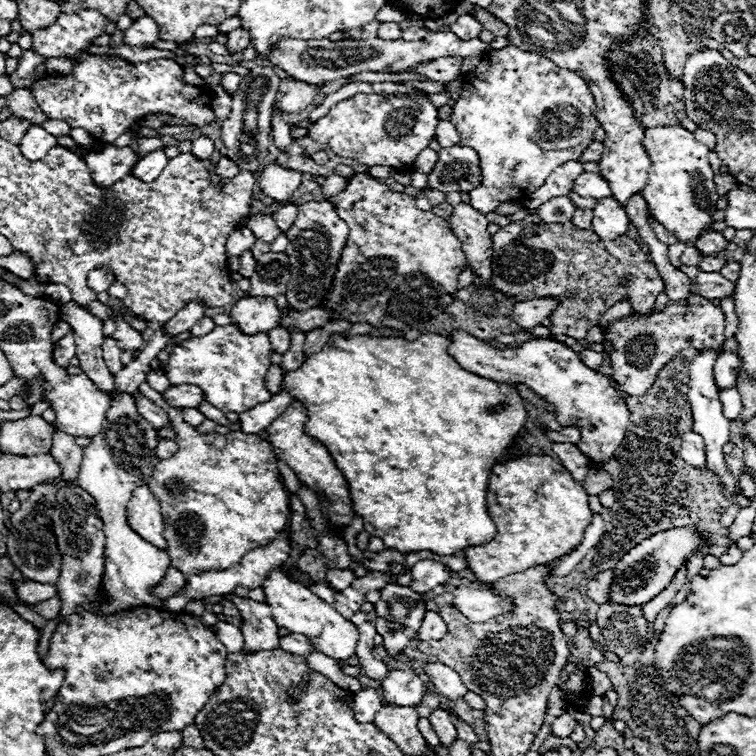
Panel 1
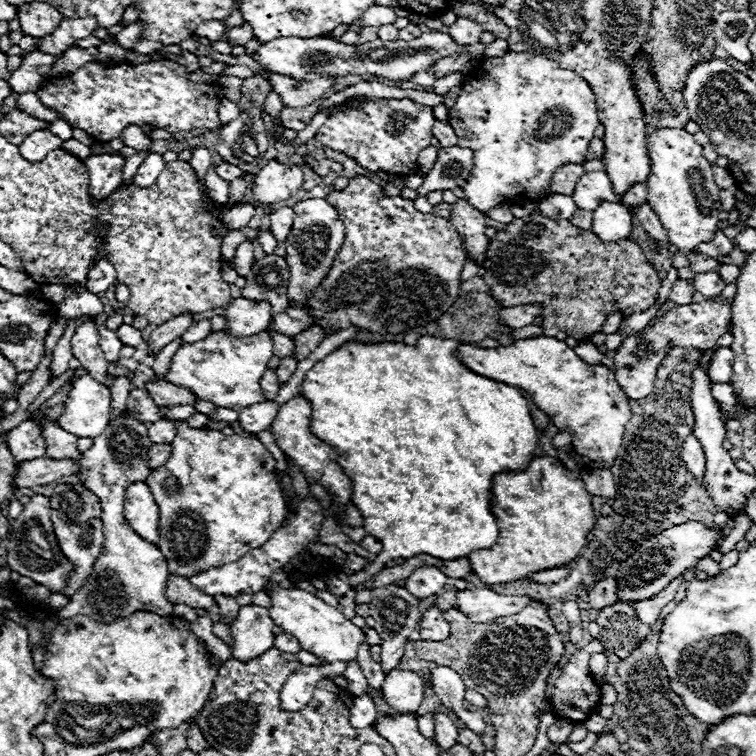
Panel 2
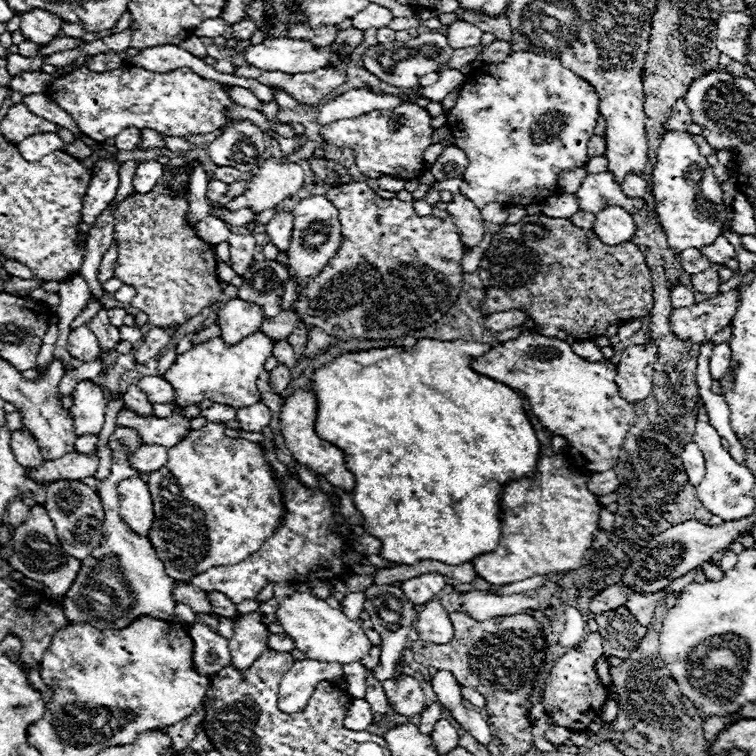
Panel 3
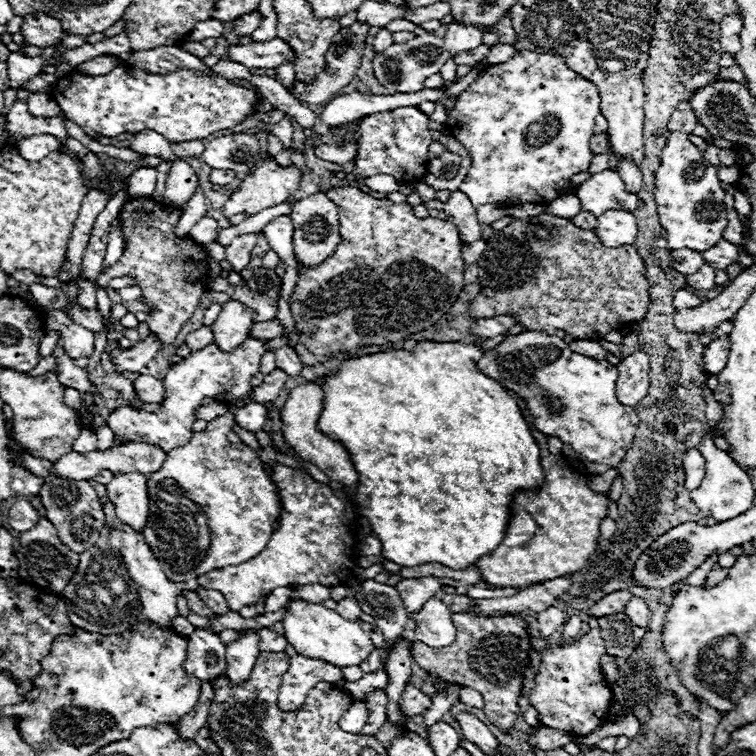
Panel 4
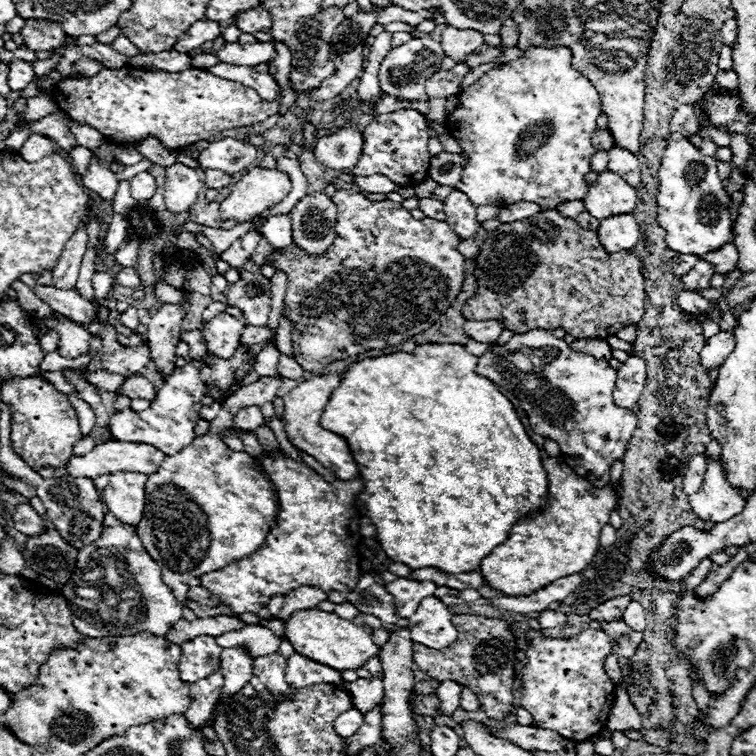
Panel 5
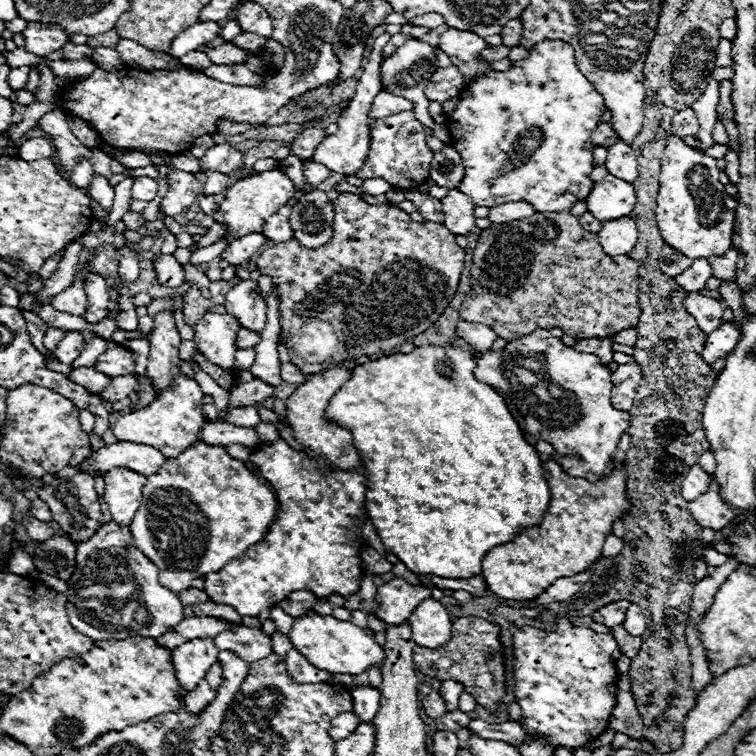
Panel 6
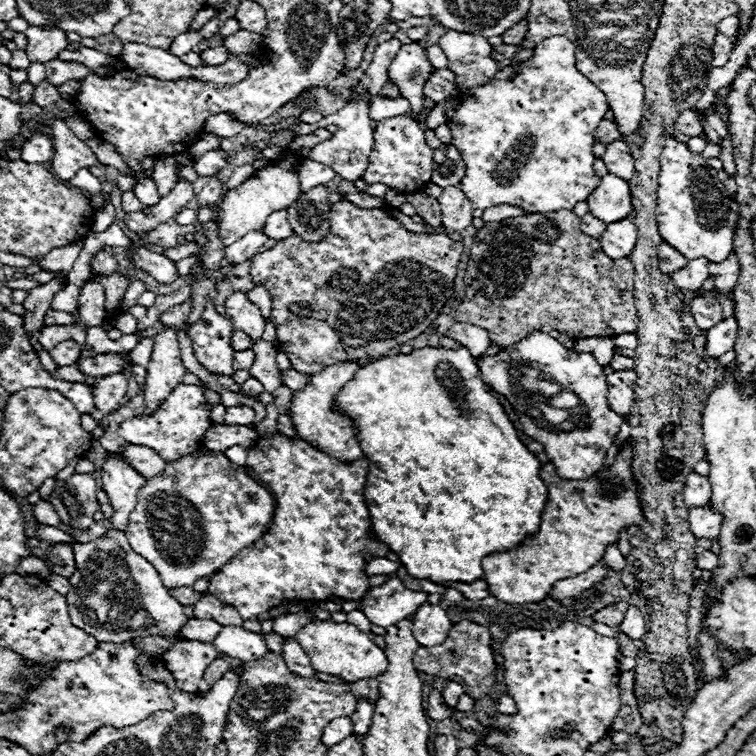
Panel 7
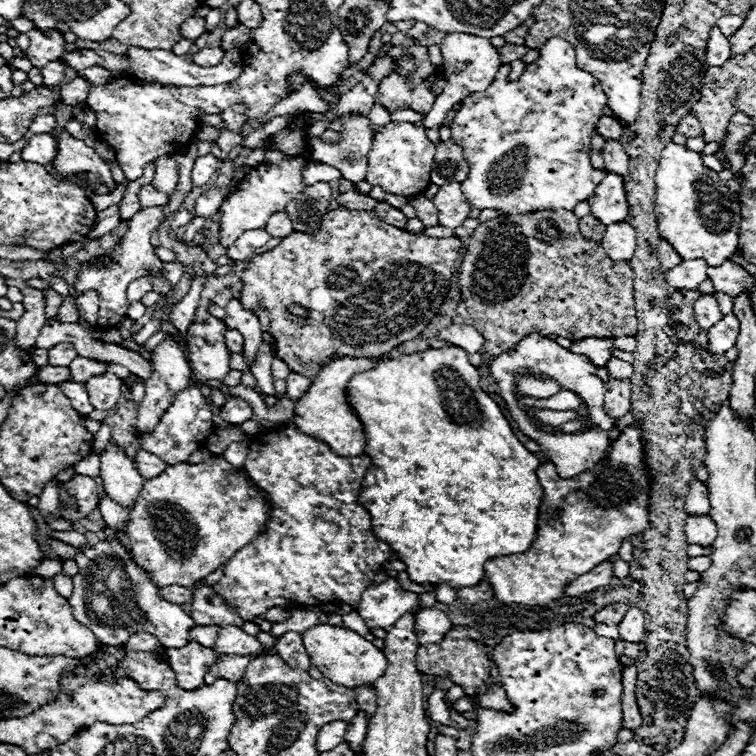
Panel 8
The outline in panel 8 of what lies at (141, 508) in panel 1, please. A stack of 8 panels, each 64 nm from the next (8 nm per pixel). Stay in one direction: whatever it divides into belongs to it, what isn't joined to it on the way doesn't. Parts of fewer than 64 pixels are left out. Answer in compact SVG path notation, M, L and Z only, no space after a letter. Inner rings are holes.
M106 446L100 454L100 478L104 492L124 508L132 508L144 478L134 468L134 460L116 446Z

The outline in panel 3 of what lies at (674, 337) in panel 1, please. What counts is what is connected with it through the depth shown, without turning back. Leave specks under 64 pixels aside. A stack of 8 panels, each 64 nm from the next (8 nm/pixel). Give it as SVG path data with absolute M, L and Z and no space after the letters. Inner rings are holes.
M740 286L736 290L718 294L712 300L698 302L690 308L674 308L670 316L672 332L696 344L708 342L718 330L732 322L734 312L738 310L738 298ZM654 344L646 346L630 346L620 354L620 362L616 366L618 376L618 392L620 396L634 404L644 400L652 392L652 376L654 376L656 348Z

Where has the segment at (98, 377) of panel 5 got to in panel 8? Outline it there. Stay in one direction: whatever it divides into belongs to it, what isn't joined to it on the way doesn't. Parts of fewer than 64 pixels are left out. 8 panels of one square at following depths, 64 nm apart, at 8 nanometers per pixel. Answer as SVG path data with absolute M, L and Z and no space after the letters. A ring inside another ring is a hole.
M38 366L36 380L40 384L60 384L68 380L70 370L68 368L54 368L54 366Z

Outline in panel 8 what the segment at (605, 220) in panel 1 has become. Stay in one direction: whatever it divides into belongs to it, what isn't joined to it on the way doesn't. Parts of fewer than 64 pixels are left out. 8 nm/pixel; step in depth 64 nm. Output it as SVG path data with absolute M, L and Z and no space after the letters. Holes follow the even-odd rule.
M626 222L610 224L602 238L602 246L614 262L630 262L636 250L636 230Z

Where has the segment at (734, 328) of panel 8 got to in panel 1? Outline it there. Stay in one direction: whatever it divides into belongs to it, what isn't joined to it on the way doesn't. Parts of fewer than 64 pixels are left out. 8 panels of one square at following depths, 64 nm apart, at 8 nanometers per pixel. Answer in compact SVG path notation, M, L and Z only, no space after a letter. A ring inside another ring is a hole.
M722 350L714 364L714 382L718 384L718 388L730 388L736 386L736 378L738 378L738 356L728 350Z

